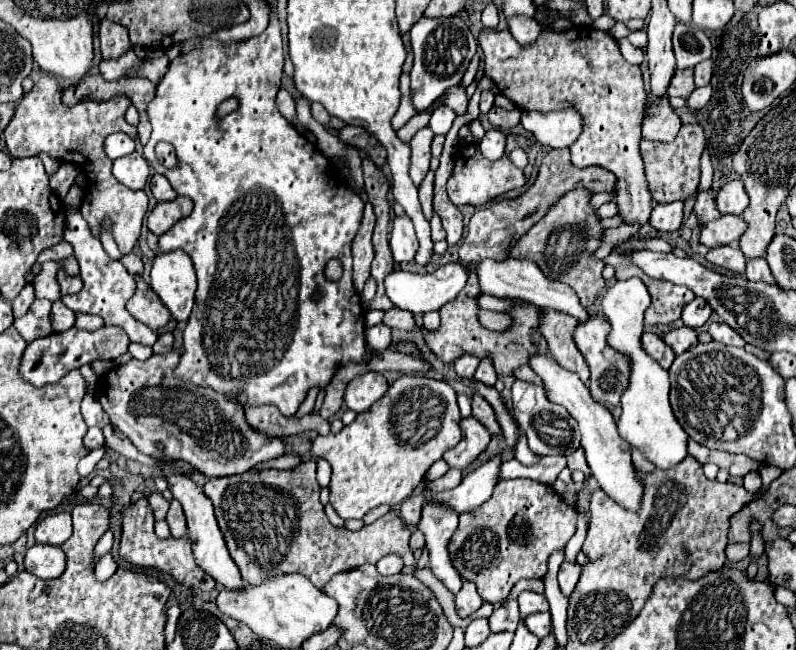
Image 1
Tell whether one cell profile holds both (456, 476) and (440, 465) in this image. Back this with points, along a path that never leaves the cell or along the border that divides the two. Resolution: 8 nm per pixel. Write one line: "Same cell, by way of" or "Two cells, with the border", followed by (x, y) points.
Two cells, with the border (426, 484), (431, 483), (432, 481), (436, 481), (436, 479), (440, 479), (440, 477), (443, 477), (450, 470), (450, 468)

